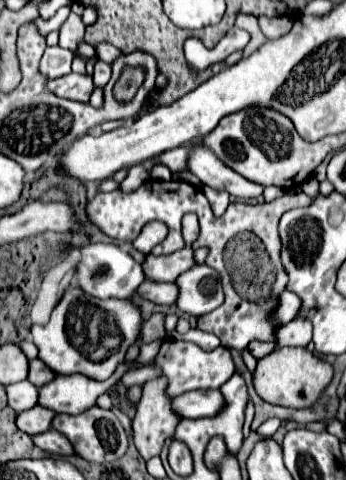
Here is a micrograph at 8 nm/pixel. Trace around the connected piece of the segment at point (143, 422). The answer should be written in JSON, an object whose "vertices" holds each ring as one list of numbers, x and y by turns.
{"vertices":[[156,378,144,384,138,402,138,414,132,420,134,444,144,460,158,456,164,440,172,438,178,422,182,420,172,410,172,398,166,394,166,378]]}

